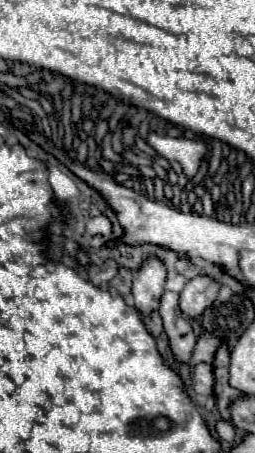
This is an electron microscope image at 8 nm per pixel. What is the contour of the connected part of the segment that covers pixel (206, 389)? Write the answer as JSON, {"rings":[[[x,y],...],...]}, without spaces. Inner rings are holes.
{"rings":[[[200,363],[196,367],[192,387],[194,387],[196,395],[204,395],[204,397],[210,397],[212,395],[212,387],[214,387],[214,371],[212,371],[212,365]]]}

